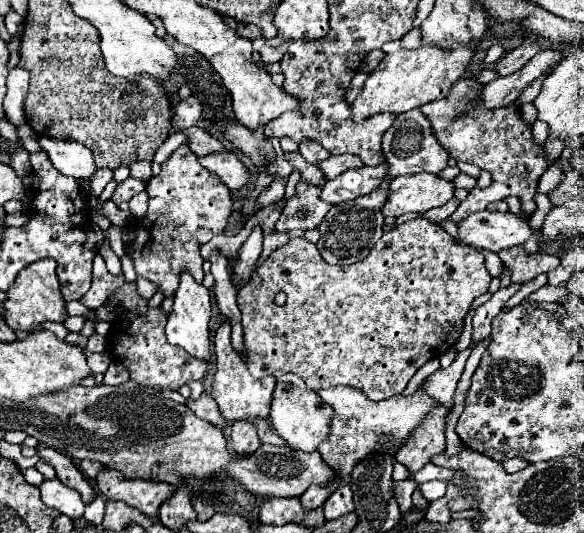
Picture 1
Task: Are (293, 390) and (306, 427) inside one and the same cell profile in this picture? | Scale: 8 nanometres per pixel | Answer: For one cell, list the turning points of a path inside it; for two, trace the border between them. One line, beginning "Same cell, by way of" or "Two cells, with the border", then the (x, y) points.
Same cell, by way of (297, 409)

